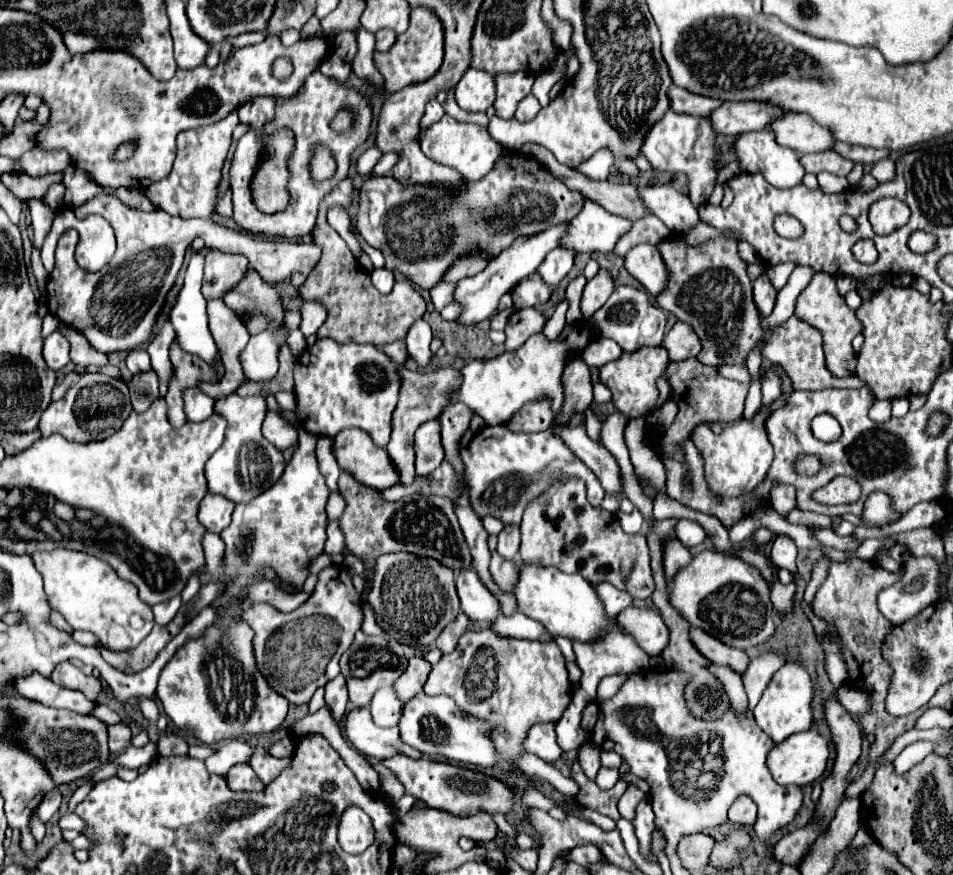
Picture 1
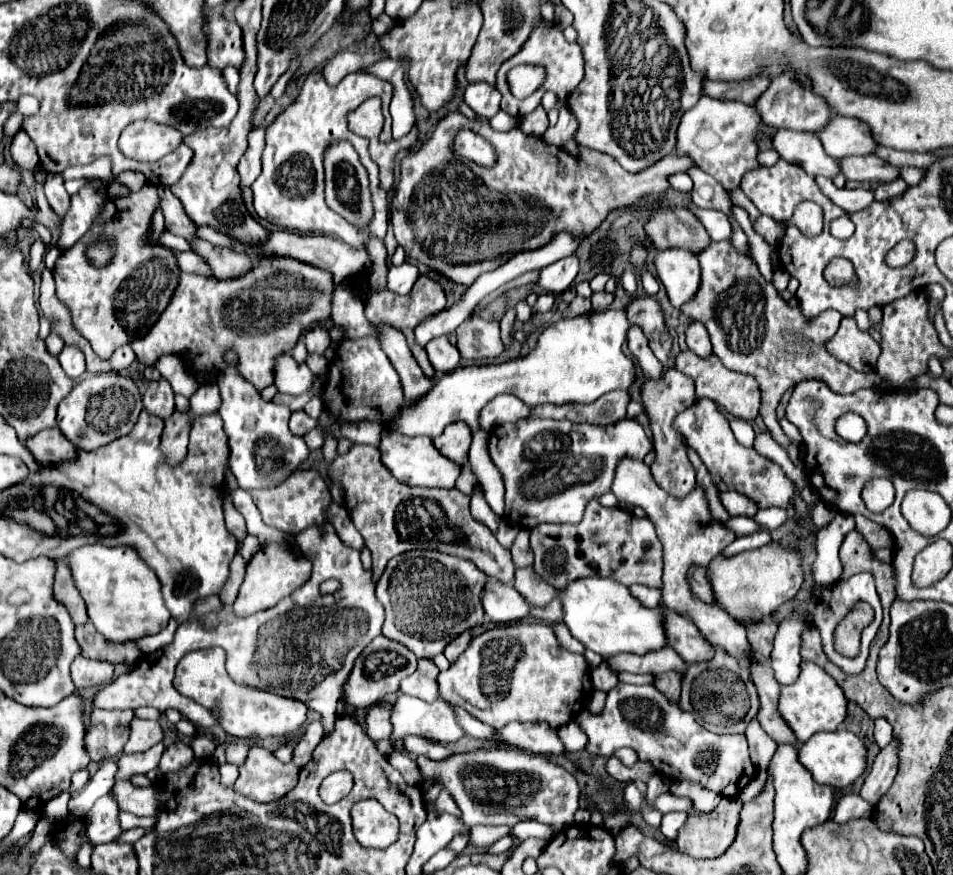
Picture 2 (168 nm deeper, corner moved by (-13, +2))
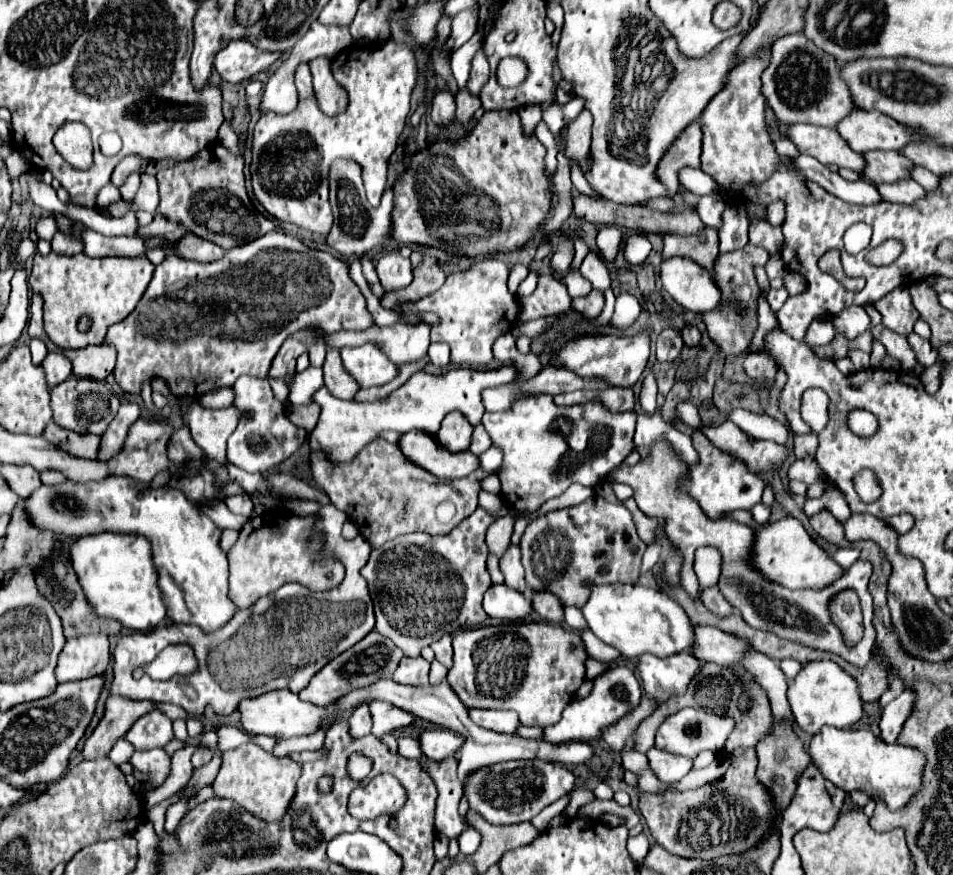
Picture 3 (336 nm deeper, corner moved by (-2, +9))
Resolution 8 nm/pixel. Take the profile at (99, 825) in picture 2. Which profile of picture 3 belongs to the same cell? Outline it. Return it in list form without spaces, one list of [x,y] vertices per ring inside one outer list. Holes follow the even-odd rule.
[[[164,748],[134,752],[132,758],[130,758],[130,764],[136,770],[150,772],[150,780],[148,780],[148,786],[144,786],[144,792],[150,792],[150,790],[158,788],[166,780],[168,772],[170,772],[170,756],[166,754]]]

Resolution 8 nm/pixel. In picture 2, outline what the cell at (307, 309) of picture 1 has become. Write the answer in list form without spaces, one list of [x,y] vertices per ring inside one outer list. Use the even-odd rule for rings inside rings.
[[[317,325],[315,329],[305,333],[305,345],[307,345],[309,353],[325,355],[325,351],[331,345],[331,337],[329,337],[329,333],[327,333],[327,329],[323,325]]]

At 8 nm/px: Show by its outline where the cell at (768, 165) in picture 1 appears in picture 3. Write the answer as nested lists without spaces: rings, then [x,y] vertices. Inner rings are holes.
[[[790,124],[786,126],[786,138],[796,144],[800,154],[818,158],[824,166],[838,166],[862,172],[864,158],[850,150],[840,138],[836,128],[822,128],[810,124]]]

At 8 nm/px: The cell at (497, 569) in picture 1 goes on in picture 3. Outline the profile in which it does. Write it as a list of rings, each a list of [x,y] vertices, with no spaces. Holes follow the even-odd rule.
[[[540,590],[534,592],[532,596],[532,608],[534,612],[538,612],[544,620],[552,622],[552,624],[564,624],[564,616],[562,616],[562,604],[560,600],[548,592],[548,590]]]

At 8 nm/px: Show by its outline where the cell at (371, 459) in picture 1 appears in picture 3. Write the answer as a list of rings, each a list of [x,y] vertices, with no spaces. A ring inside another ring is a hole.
[[[410,430],[400,436],[398,446],[402,454],[416,466],[428,470],[440,480],[464,478],[476,470],[476,456],[470,450],[450,452],[444,450],[434,436],[420,430]]]

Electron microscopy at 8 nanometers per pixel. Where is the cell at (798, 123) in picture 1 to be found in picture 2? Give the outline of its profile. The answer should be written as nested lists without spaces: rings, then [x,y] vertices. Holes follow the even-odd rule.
[[[835,115],[833,121],[817,133],[817,137],[821,139],[825,151],[835,159],[849,155],[871,155],[879,147],[865,121],[843,115]]]

